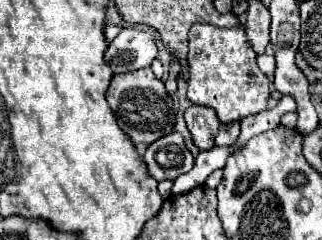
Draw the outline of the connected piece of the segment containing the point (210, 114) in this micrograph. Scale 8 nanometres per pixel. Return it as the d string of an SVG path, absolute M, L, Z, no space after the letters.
M189 106L185 112L187 128L193 136L193 144L199 150L211 150L215 146L215 136L219 132L219 118L215 116L215 110L207 106Z

